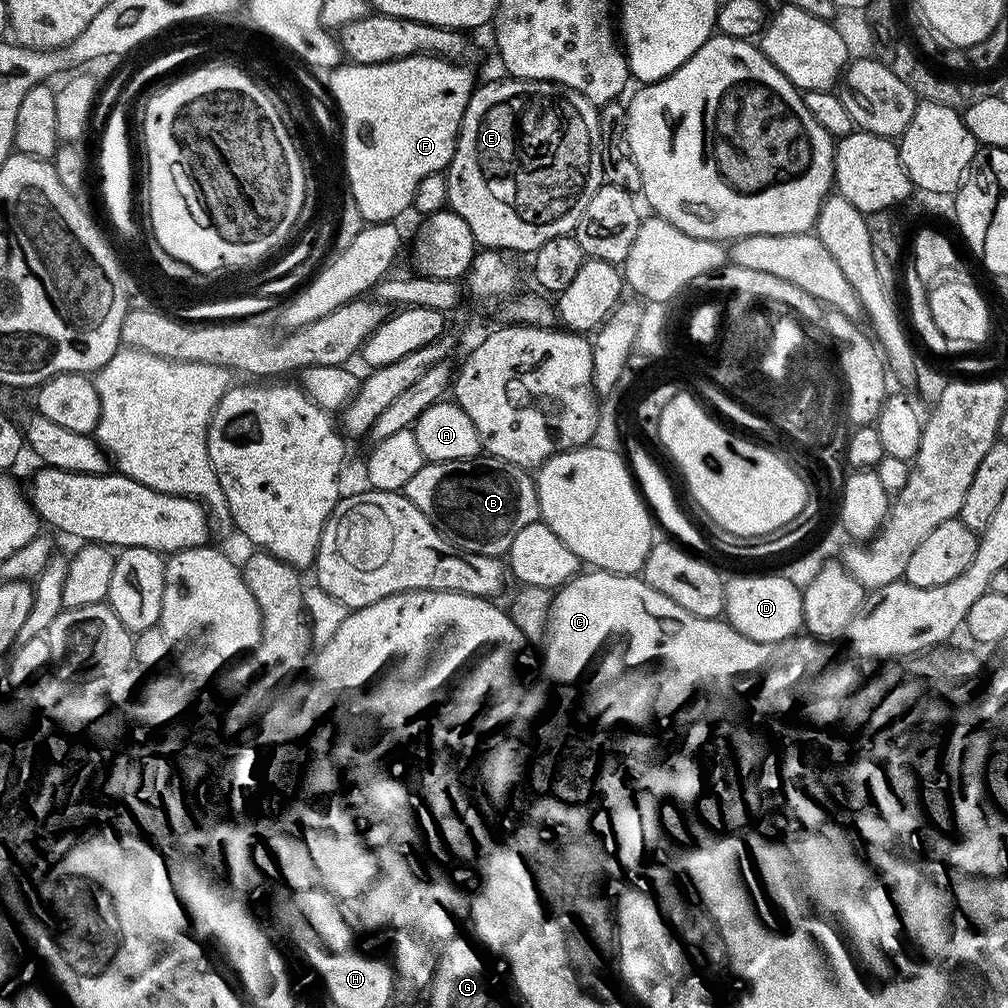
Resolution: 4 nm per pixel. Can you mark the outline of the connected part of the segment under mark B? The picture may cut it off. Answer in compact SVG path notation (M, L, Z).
M487 454L474 460L451 460L450 462L433 460L423 464L418 474L414 474L410 482L406 482L402 491L404 497L414 502L414 506L418 506L418 510L422 510L422 514L430 518L432 525L438 528L457 550L503 557L507 553L510 542L514 542L518 530L540 520L536 481L524 472L527 471L523 467L510 466L508 461L497 460L495 456Z

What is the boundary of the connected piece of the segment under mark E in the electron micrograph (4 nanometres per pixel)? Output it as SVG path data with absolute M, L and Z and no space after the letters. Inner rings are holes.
M503 79L492 80L489 84L482 85L481 88L479 85L473 91L470 102L466 106L460 123L460 136L456 140L456 149L446 169L448 208L456 212L467 223L470 235L481 249L503 250L508 254L513 254L512 252L531 254L538 246L542 246L542 242L550 242L550 238L575 233L578 218L582 218L582 210L586 210L590 198L594 198L594 194L604 183L602 150L600 149L600 113L597 105L591 104L585 96L564 88L561 84L552 84L549 80Z

